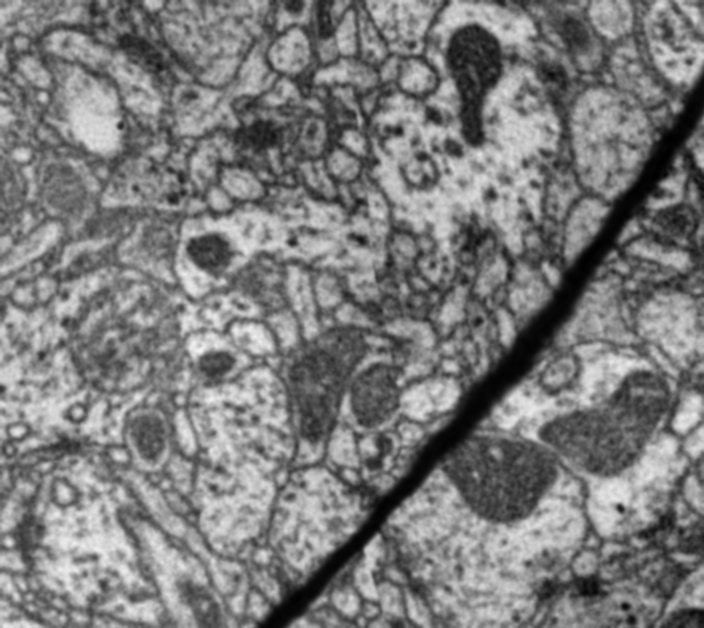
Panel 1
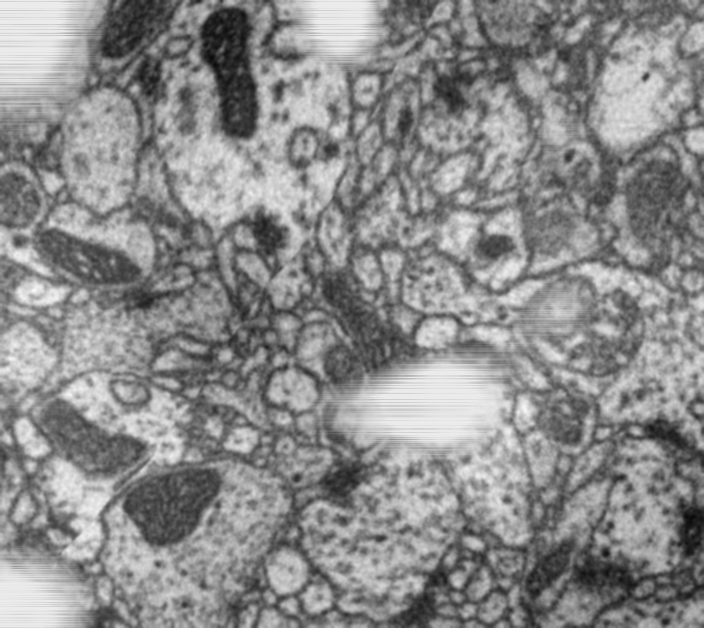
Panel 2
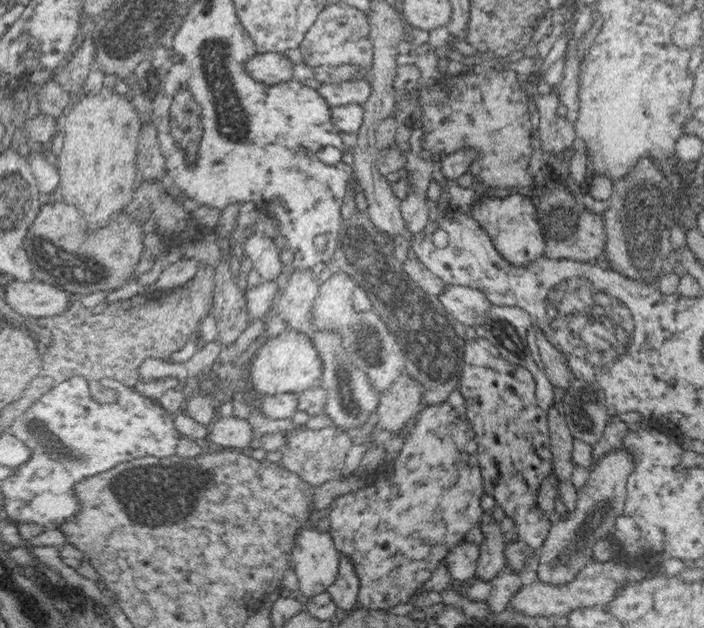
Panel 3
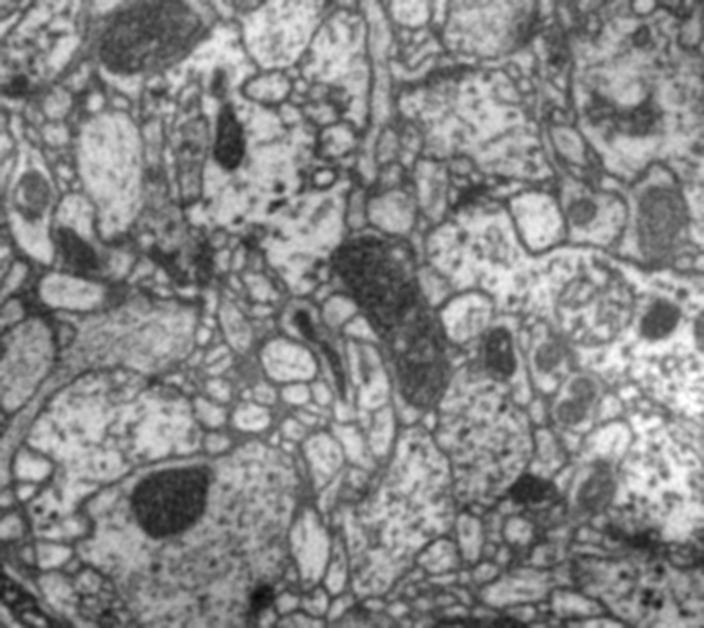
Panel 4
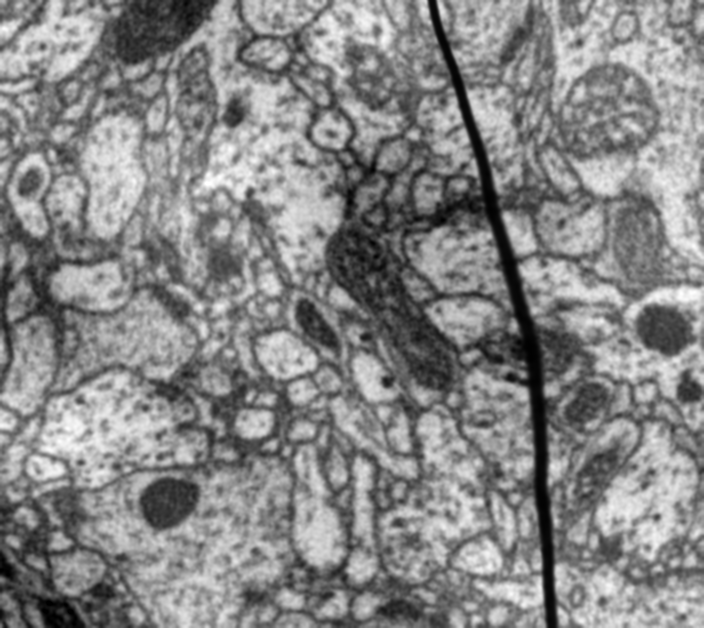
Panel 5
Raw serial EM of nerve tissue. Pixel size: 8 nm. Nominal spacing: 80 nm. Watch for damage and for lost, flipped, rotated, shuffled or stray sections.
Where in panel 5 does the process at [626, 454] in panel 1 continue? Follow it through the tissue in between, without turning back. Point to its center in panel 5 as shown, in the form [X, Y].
[109, 428]

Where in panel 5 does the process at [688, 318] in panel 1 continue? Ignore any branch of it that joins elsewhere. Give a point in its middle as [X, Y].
[34, 355]

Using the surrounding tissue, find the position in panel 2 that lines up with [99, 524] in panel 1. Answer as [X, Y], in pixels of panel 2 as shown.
[620, 506]

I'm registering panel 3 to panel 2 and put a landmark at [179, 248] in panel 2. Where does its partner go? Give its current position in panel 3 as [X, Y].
[174, 239]

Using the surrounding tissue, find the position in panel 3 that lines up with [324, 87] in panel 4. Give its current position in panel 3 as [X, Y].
[326, 70]

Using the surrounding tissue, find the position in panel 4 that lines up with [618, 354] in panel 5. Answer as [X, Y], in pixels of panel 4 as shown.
[613, 347]

